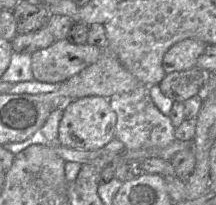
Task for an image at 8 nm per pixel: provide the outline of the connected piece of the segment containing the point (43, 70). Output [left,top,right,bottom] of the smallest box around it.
[31,39,102,84]

